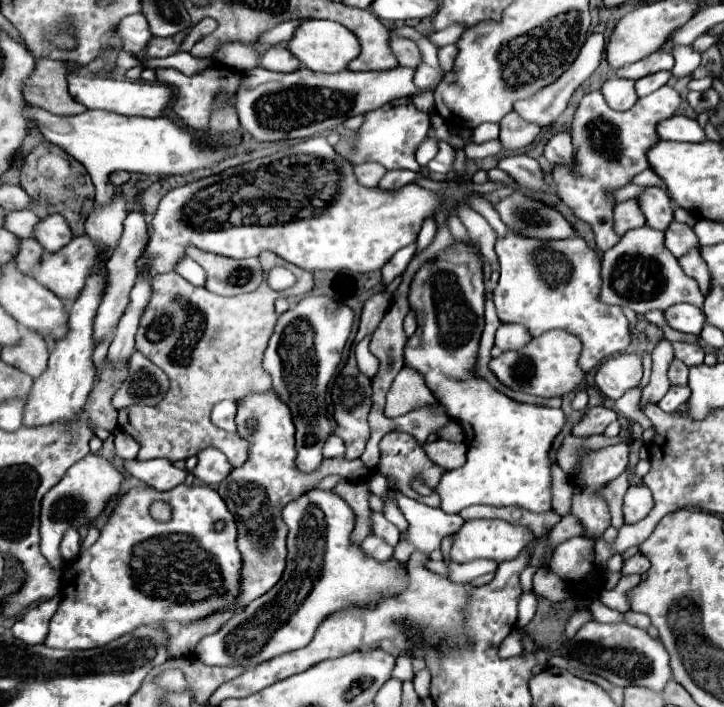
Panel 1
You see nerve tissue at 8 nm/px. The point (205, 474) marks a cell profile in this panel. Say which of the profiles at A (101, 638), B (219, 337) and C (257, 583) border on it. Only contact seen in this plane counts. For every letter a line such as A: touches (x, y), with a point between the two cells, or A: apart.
A: touches (206, 483)
B: touches (219, 450)
C: touches (225, 477)

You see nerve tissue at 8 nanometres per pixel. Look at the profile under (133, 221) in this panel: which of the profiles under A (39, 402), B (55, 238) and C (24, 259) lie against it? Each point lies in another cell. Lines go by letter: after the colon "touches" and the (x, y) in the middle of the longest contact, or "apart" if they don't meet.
A: touches (97, 309)
B: apart
C: apart

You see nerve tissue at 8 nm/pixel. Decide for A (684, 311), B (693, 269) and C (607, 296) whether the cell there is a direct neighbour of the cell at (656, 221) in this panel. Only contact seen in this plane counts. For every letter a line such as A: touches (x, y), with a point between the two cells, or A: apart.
A: apart
B: apart
C: touches (654, 228)

